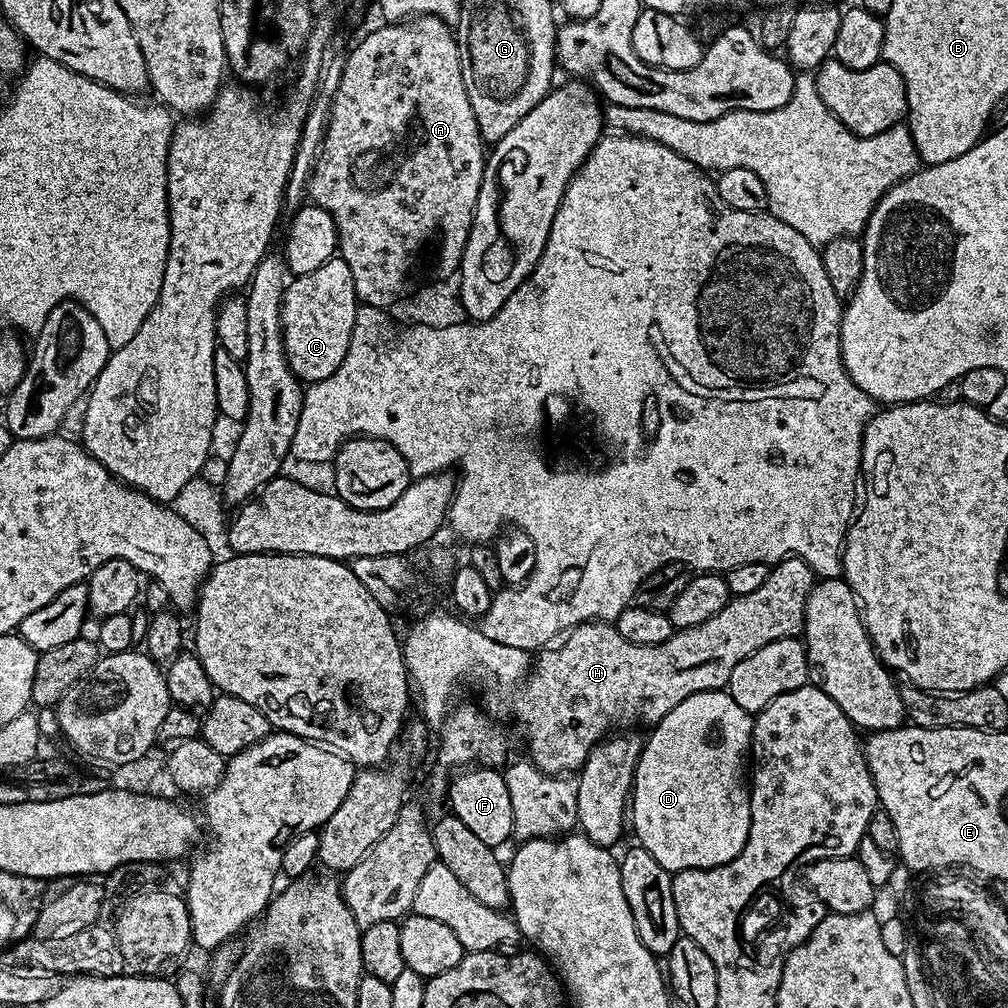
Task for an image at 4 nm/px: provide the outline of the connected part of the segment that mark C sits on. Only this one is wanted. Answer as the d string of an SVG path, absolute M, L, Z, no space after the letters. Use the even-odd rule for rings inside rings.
M339 258L327 260L310 274L295 277L285 287L280 325L284 331L284 355L297 380L325 380L342 366L342 358L346 358L350 346L357 307L350 266Z

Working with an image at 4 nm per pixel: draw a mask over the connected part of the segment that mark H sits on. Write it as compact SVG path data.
M788 556L769 567L766 582L762 582L754 594L732 596L728 604L714 614L714 618L706 618L700 625L673 631L666 642L658 642L654 646L626 642L626 638L622 638L622 634L618 634L618 630L608 622L589 622L571 629L559 643L535 657L528 675L518 688L516 720L524 731L524 740L528 743L527 755L532 763L551 776L579 773L590 750L594 750L594 746L609 734L631 729L628 728L631 724L654 726L663 716L670 714L678 702L686 702L686 698L699 692L723 689L734 666L738 666L742 658L750 658L754 650L770 646L770 642L796 638L803 633L806 598L810 598L810 590L817 579L805 560Z

